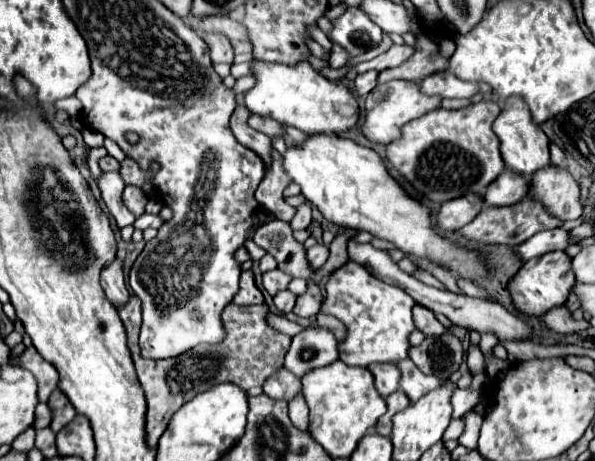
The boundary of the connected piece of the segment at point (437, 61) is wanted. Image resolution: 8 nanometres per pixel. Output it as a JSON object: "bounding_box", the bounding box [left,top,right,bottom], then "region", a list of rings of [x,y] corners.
{"bounding_box":[379,36,449,84],"region":[[[419,36],[415,54],[409,60],[405,60],[401,66],[379,72],[379,82],[403,78],[403,80],[411,80],[411,82],[419,84],[419,82],[423,82],[423,78],[427,78],[435,72],[447,70],[447,62],[449,62],[449,58],[441,56],[437,42],[433,42],[427,36]]]}

